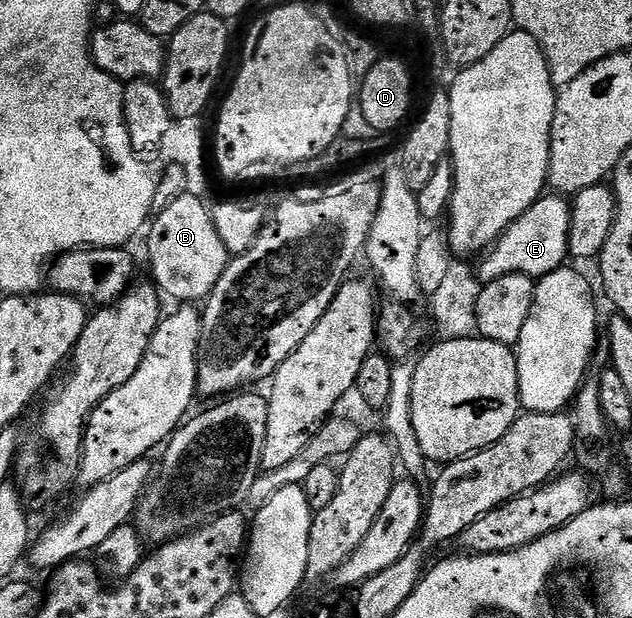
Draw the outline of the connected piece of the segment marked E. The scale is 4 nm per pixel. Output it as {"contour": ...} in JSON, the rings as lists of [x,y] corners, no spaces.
{"contour":[[[554,192],[538,198],[501,237],[482,255],[483,263],[477,266],[480,283],[492,282],[509,274],[527,274],[533,279],[544,278],[549,272],[560,269],[568,261],[569,224],[571,203]]]}

